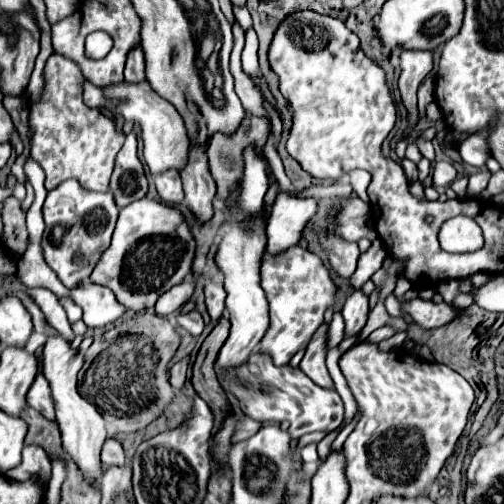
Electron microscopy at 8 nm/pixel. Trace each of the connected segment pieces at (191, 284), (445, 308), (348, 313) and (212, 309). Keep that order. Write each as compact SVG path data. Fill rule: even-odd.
M185 279L179 285L171 287L167 293L163 293L159 297L157 315L169 315L169 313L179 311L181 305L185 305L191 299L193 291L195 291L195 281L191 281L191 279Z
M411 299L401 305L401 311L411 315L411 319L421 325L423 329L435 329L451 319L457 317L457 311L449 303L433 303L433 301L423 301L423 299Z
M357 289L353 291L345 305L343 305L343 317L345 317L345 337L351 337L355 333L359 333L365 327L367 321L367 313L369 313L369 305L367 305L367 295Z
M207 283L205 285L205 303L209 317L213 321L219 321L225 311L225 289L221 283Z

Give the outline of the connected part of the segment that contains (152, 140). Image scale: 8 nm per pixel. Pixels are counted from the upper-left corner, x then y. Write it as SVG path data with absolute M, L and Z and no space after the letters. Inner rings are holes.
M147 81L137 83L137 85L119 83L119 85L105 87L103 91L105 91L107 99L127 99L127 101L119 103L115 107L115 111L121 113L125 117L125 121L135 121L141 125L141 129L143 129L143 159L153 177L159 173L165 173L169 169L177 169L177 171L185 169L189 139L187 139L187 131L185 131L181 115L169 101L159 97L151 89L151 85L147 85Z

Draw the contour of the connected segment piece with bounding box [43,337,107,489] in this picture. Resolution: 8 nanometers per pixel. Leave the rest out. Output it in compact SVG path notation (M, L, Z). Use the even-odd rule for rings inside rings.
M49 337L43 349L43 375L49 381L51 387L51 399L55 401L55 413L57 413L57 423L63 435L63 449L65 453L77 463L83 481L89 487L99 489L101 487L101 475L103 463L99 459L101 447L107 439L107 429L101 413L97 411L95 405L89 405L77 391L77 371L83 365L83 355L71 349L69 341L63 337Z

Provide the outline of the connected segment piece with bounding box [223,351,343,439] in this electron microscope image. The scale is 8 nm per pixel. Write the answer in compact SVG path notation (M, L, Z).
M255 351L247 363L229 369L223 385L227 391L237 397L239 407L245 415L255 417L261 423L289 421L291 437L299 439L303 433L313 431L333 431L343 421L343 401L335 389L325 389L315 385L299 367L273 365L271 357L261 351Z

